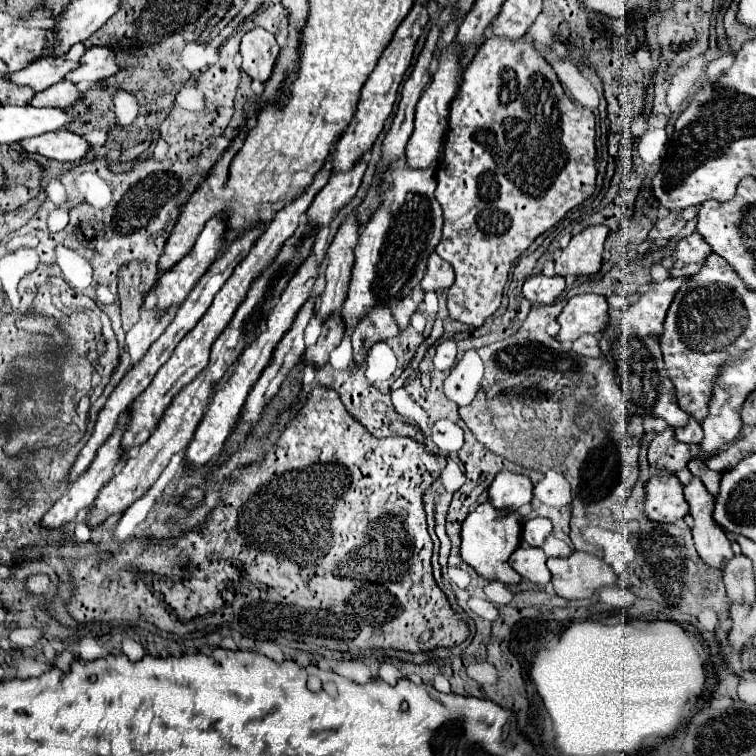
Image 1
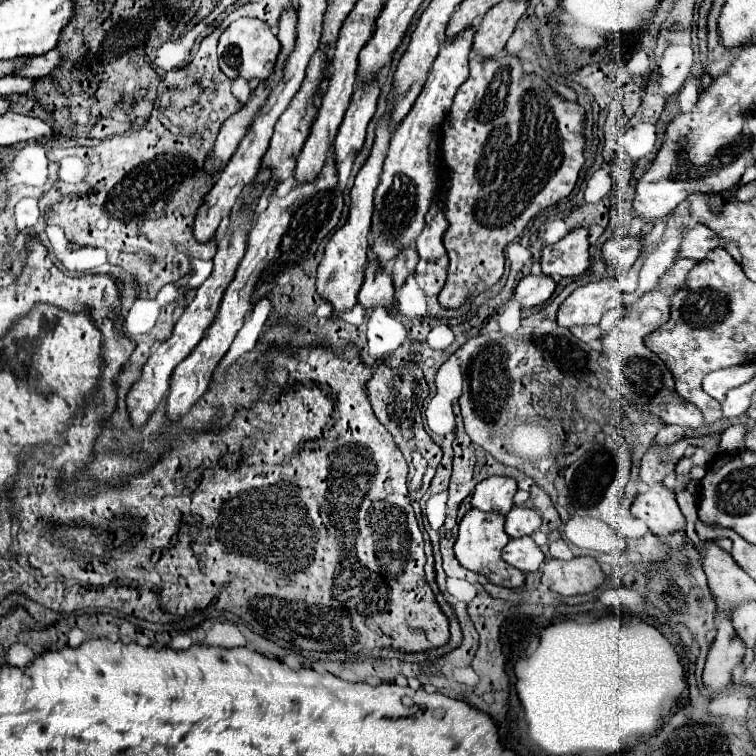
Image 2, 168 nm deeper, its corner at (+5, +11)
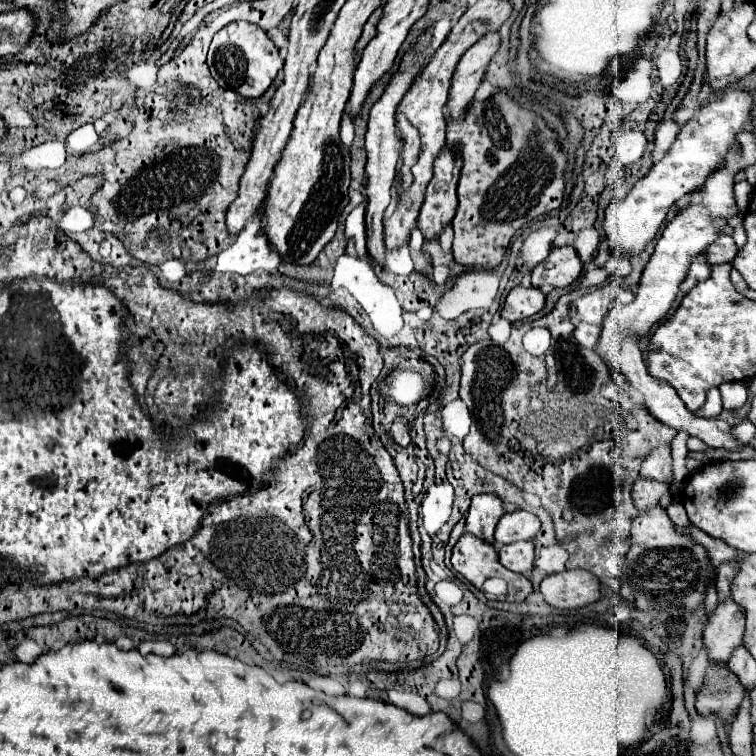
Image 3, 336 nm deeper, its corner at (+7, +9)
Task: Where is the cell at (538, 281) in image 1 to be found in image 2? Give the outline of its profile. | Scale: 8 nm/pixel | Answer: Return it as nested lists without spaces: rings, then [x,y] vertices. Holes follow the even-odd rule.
[[[541,274],[541,276],[525,276],[517,288],[513,298],[521,304],[521,308],[535,308],[539,304],[545,304],[551,294],[555,292],[555,282],[553,278]]]

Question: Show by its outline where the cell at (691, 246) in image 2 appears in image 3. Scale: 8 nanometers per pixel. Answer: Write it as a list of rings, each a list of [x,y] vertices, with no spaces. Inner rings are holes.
[[[719,232],[719,238],[717,238],[711,246],[707,246],[707,250],[703,252],[705,262],[711,264],[711,266],[723,264],[723,262],[731,262],[731,260],[735,258],[735,254],[737,254],[735,242],[733,242],[733,238],[731,238],[729,234],[725,234],[725,232]]]

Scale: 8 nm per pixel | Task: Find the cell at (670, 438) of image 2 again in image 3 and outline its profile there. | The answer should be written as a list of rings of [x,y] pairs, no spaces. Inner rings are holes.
[[[661,444],[645,456],[641,476],[671,482],[671,444]]]

